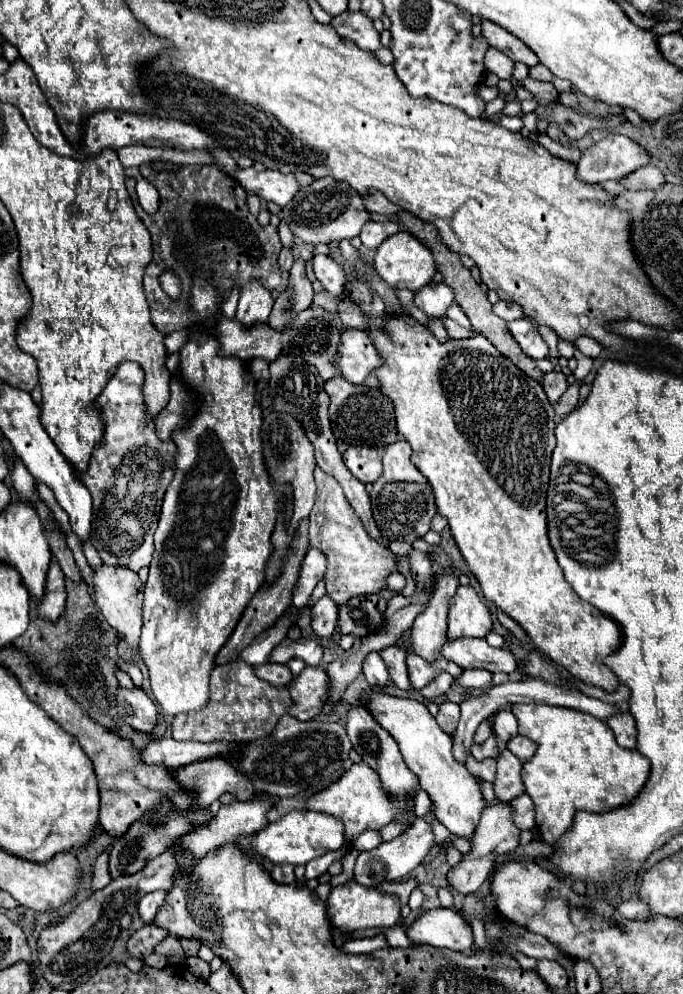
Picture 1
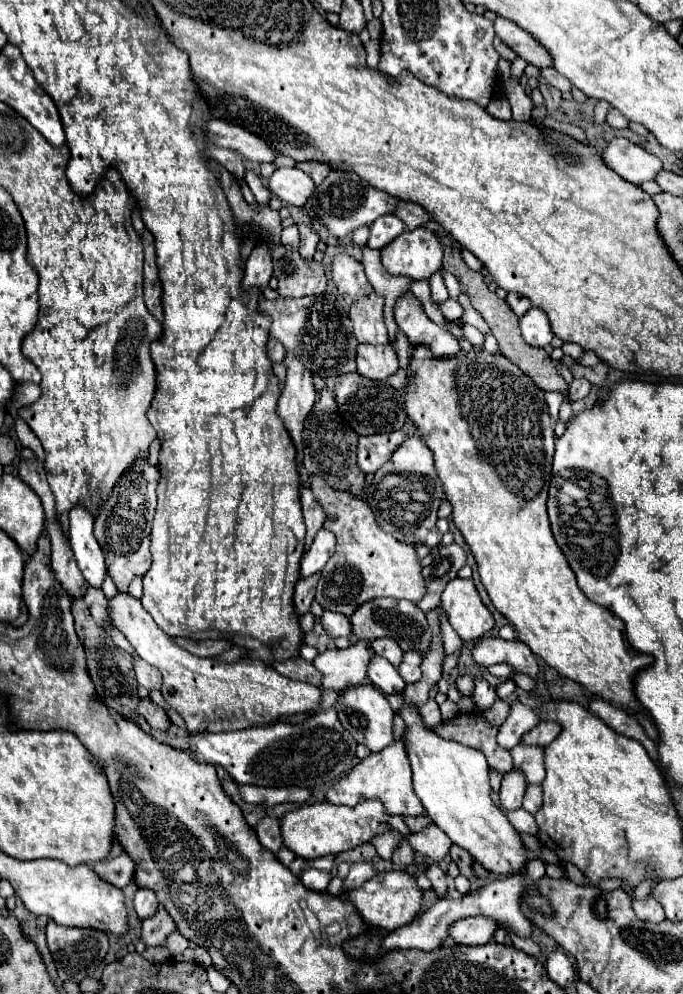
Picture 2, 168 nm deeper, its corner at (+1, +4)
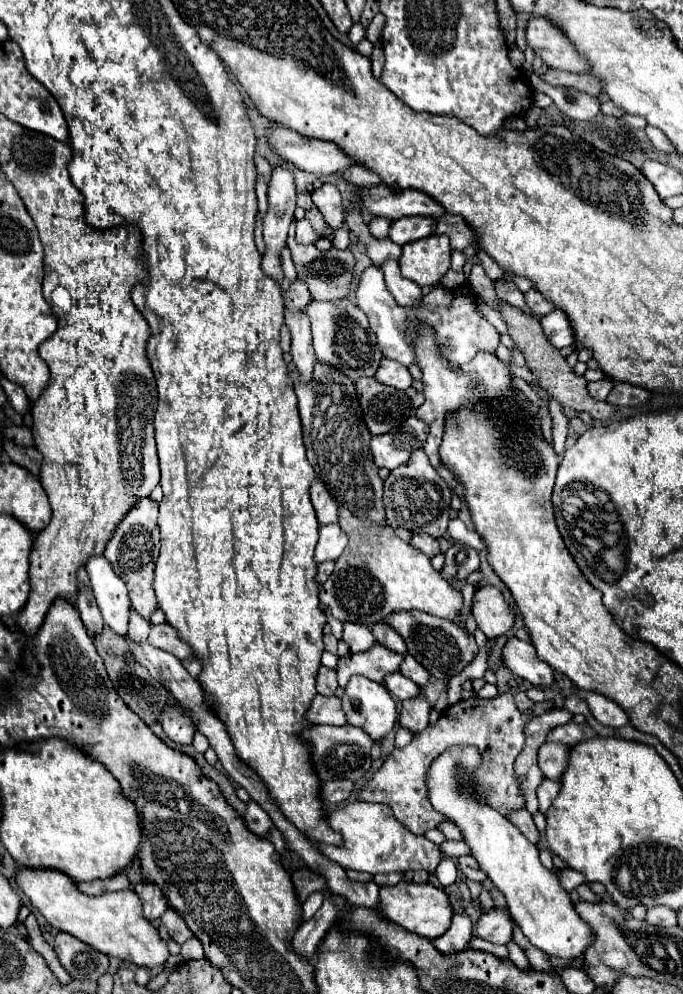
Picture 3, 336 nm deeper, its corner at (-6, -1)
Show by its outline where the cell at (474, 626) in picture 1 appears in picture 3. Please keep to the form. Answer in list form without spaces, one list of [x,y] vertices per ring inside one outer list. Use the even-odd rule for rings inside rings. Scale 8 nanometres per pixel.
[[[479,587],[473,597],[473,615],[477,621],[477,627],[489,637],[497,639],[505,635],[513,623],[515,613],[511,605],[505,601],[501,591],[497,587]]]

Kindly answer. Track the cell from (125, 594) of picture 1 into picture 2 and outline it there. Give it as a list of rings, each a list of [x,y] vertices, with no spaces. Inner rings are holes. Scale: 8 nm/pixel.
[[[118,592],[108,600],[108,614],[112,624],[134,648],[134,654],[162,672],[162,696],[184,718],[190,732],[226,732],[268,726],[280,716],[310,712],[320,702],[320,690],[316,686],[288,680],[260,660],[238,660],[228,664],[192,656],[156,626],[152,616],[144,612],[140,600],[126,592]]]

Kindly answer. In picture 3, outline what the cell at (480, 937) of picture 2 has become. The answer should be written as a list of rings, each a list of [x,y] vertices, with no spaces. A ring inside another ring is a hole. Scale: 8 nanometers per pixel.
[[[491,909],[489,913],[481,915],[475,931],[481,939],[497,945],[507,945],[513,939],[515,921],[511,919],[507,909]]]

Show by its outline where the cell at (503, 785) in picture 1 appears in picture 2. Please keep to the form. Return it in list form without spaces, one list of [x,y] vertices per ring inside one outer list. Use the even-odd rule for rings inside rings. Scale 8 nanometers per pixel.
[[[514,746],[510,750],[514,768],[526,776],[528,784],[540,784],[544,780],[544,762],[542,762],[542,748],[536,746]]]

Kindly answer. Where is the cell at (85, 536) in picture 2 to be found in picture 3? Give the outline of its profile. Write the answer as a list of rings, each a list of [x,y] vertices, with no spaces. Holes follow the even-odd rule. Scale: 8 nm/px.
[[[91,557],[87,561],[87,573],[91,577],[93,595],[97,599],[105,625],[119,637],[125,637],[131,609],[131,599],[127,595],[125,583],[115,575],[105,557]]]

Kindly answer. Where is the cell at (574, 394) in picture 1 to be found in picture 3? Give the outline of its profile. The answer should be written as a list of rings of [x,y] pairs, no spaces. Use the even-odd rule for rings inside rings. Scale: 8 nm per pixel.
[[[605,377],[605,379],[601,379],[601,381],[589,383],[589,393],[591,393],[595,399],[599,399],[599,401],[605,401],[605,399],[607,399],[607,395],[611,393],[613,385],[615,385],[615,383],[613,383],[613,379]]]

